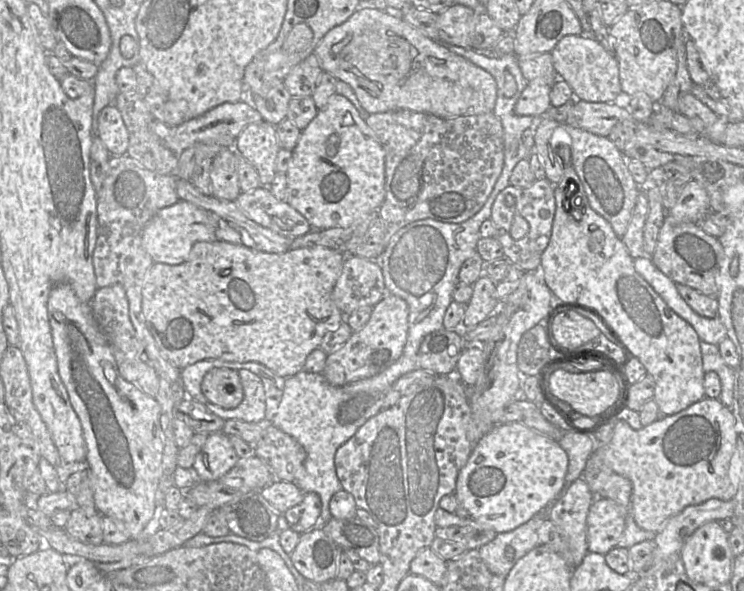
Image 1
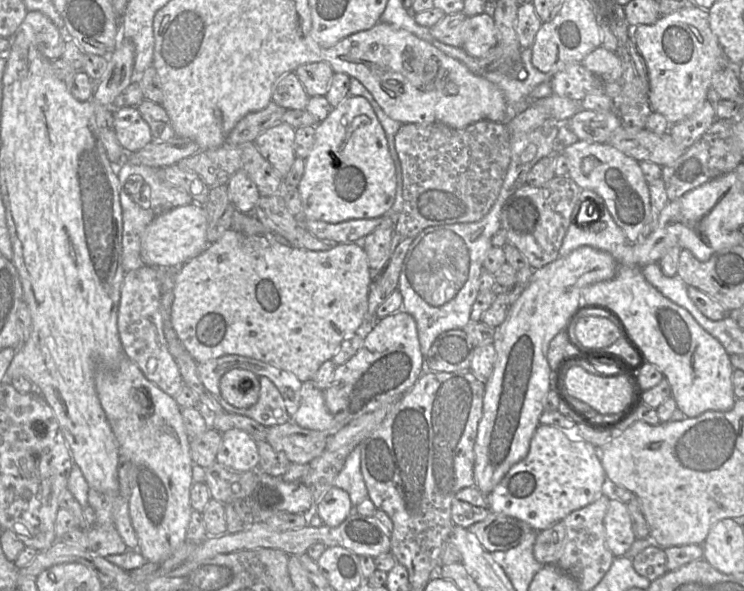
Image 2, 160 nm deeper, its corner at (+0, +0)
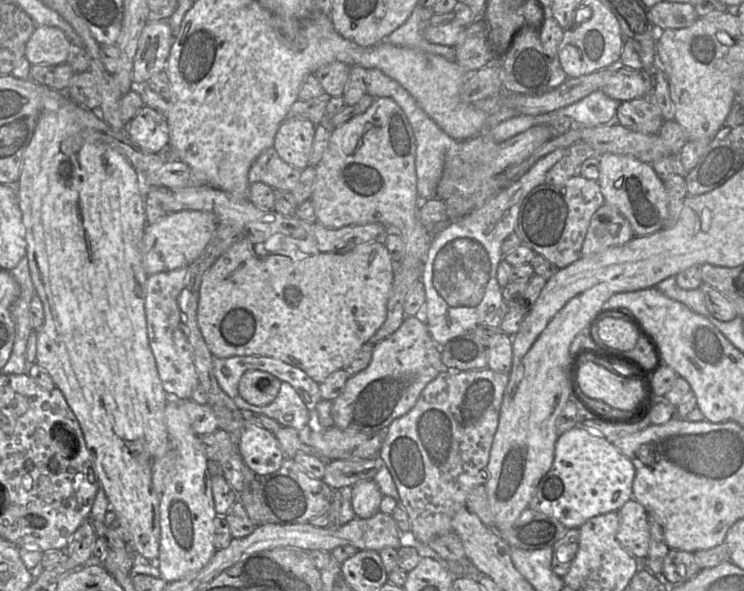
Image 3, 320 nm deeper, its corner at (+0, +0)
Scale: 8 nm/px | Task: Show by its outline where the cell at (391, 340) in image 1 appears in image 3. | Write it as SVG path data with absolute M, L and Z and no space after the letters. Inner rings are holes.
M406 316L393 334L373 347L369 365L350 376L342 393L331 402L334 426L364 434L387 429L395 419L411 410L426 385L444 368L422 316Z

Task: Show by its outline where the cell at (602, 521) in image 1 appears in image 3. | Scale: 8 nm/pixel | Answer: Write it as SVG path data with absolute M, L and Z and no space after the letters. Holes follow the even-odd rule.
M630 499L618 511L620 517L617 540L634 557L646 558L650 547L650 527L647 509Z

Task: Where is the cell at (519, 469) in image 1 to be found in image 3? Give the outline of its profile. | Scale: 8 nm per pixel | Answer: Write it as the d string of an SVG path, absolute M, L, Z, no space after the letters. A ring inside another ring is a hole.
M575 427L558 437L553 465L540 481L529 509L555 518L569 529L579 528L592 517L619 511L627 501L633 499L635 473L631 460L623 455L613 443L595 430Z

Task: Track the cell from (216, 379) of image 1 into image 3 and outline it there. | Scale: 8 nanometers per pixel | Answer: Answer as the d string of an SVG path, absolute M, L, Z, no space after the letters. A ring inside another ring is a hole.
M253 369L241 376L238 384L240 396L255 406L271 403L278 395L282 381L269 372Z

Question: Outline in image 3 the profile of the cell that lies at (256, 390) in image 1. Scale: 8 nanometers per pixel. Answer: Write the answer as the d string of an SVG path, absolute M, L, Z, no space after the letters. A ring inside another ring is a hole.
M282 381L277 397L269 404L252 409L252 412L270 417L295 429L304 428L311 419L311 411L291 384Z

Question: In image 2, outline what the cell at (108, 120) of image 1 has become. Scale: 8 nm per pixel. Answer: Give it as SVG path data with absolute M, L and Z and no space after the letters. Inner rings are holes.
M137 107L116 108L114 127L117 139L126 153L140 151L153 141L150 127Z

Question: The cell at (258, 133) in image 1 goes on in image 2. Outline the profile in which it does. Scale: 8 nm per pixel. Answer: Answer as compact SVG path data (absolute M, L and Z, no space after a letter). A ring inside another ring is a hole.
M280 122L260 133L253 141L283 179L296 158L295 130L293 126Z

